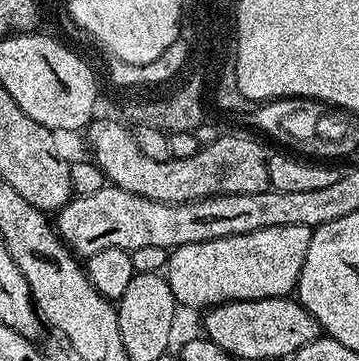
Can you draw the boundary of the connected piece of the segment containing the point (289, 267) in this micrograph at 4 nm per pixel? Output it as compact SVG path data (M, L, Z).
M270 226L266 230L254 230L250 234L238 234L226 238L214 238L210 242L194 242L171 249L168 254L166 275L168 285L177 305L207 310L215 304L231 300L261 300L271 296L287 296L293 291L306 262L306 250L310 250L312 229L307 226Z

